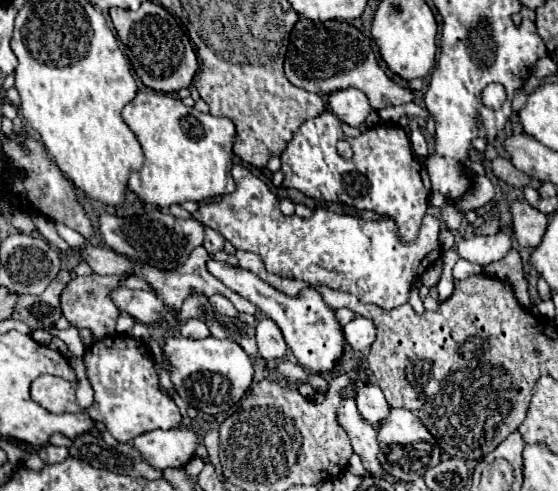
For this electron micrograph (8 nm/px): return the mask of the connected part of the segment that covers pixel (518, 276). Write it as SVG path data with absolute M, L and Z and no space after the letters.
M510 250L502 260L492 262L490 266L484 268L484 272L488 274L488 270L492 270L492 276L498 278L506 278L514 288L516 288L516 298L522 306L530 306L530 294L528 294L528 280L522 268L522 258L518 254L518 250Z

